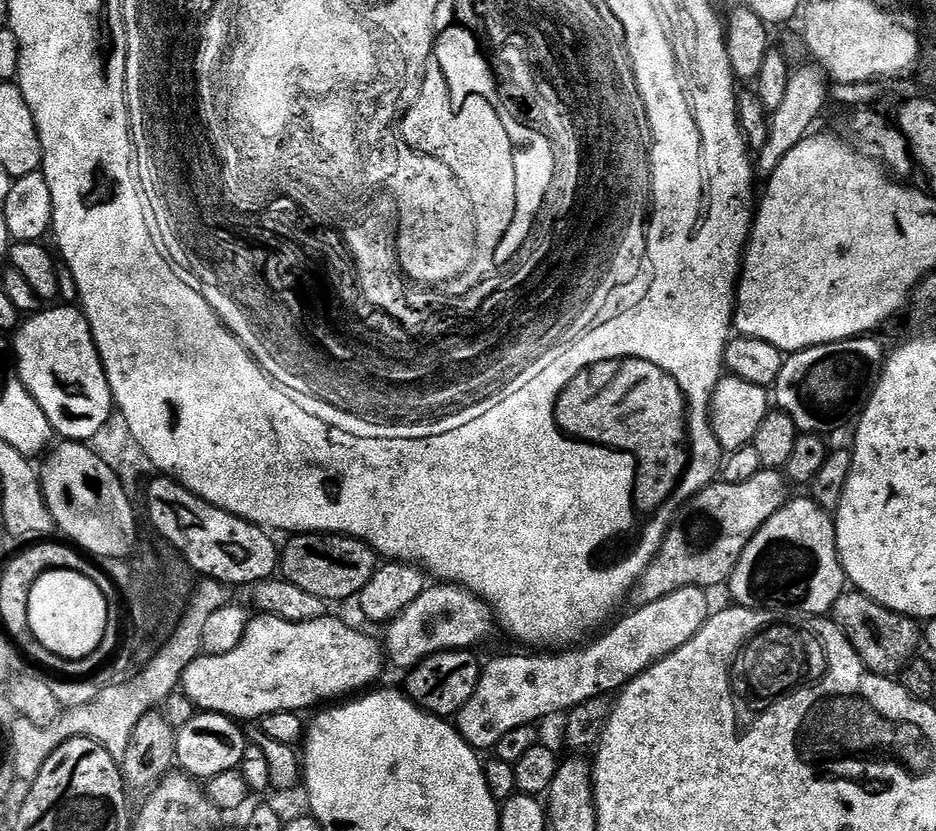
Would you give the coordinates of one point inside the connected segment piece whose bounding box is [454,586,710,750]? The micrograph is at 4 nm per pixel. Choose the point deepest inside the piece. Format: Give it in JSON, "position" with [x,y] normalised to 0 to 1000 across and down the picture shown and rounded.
{"position":[548,832]}

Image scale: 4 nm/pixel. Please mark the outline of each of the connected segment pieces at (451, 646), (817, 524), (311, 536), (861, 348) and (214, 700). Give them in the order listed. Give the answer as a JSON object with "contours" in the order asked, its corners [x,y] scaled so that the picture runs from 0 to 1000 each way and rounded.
{"contours":[[[[466,700],[425,740],[413,747],[408,775],[412,789],[431,806],[439,806],[456,789],[484,782],[504,782],[528,756],[528,738],[521,723],[489,703]]],[[[865,599],[843,600],[838,610],[828,616],[799,651],[797,662],[780,694],[782,717],[787,728],[796,732],[816,732],[821,727],[843,727],[856,732],[864,742],[885,741],[893,721],[904,711],[902,684],[893,661],[893,632],[881,613],[874,610]]],[[[322,640],[313,644],[298,665],[302,697],[351,724],[384,718],[404,682],[404,667],[390,650],[365,645],[362,640]]],[[[924,402],[845,425],[827,463],[828,490],[844,498],[848,513],[859,522],[885,522],[888,515],[904,509],[906,504],[909,507],[927,485],[940,446],[944,444],[947,419],[932,408],[936,407]]],[[[351,739],[341,741],[339,746],[306,748],[296,741],[270,740],[265,747],[264,758],[259,763],[259,770],[254,773],[254,777],[250,777],[250,782],[215,787],[199,801],[191,822],[196,841],[201,841],[206,847],[206,853],[215,858],[232,857],[256,869],[274,869],[278,863],[293,857],[324,858],[325,852],[340,846],[341,842],[355,845],[401,824],[401,818],[405,816],[410,799],[412,800],[407,771],[358,746],[357,741]]]]}

